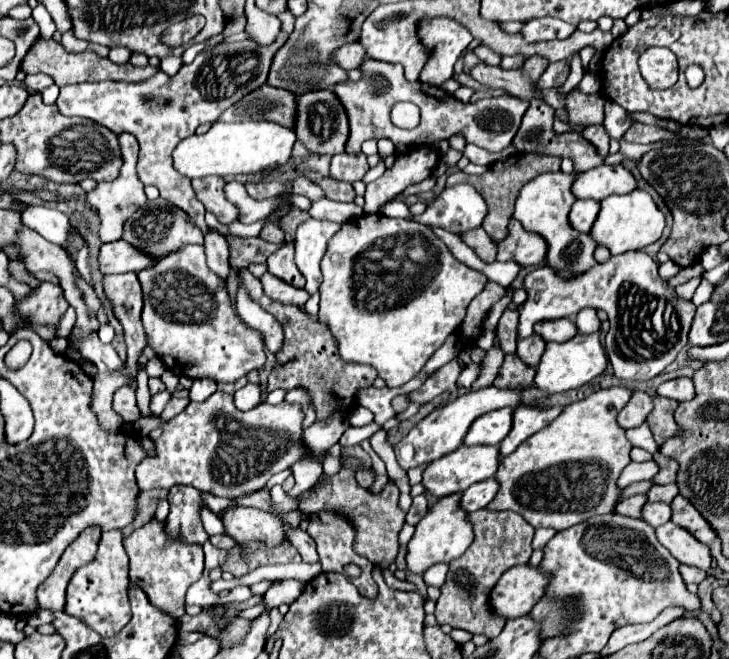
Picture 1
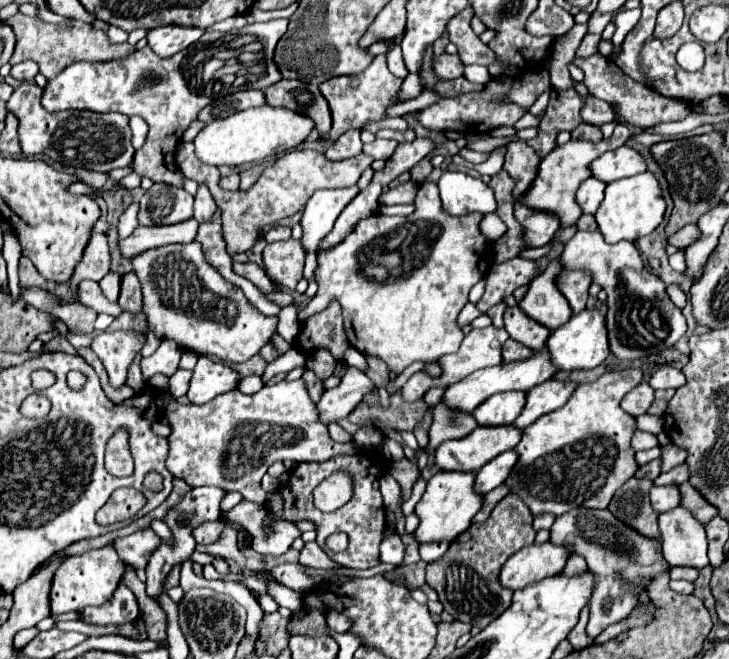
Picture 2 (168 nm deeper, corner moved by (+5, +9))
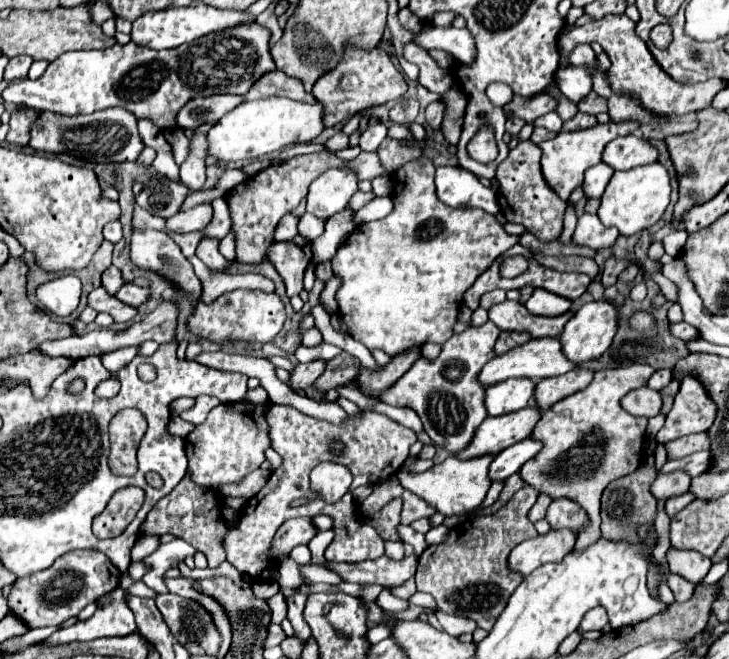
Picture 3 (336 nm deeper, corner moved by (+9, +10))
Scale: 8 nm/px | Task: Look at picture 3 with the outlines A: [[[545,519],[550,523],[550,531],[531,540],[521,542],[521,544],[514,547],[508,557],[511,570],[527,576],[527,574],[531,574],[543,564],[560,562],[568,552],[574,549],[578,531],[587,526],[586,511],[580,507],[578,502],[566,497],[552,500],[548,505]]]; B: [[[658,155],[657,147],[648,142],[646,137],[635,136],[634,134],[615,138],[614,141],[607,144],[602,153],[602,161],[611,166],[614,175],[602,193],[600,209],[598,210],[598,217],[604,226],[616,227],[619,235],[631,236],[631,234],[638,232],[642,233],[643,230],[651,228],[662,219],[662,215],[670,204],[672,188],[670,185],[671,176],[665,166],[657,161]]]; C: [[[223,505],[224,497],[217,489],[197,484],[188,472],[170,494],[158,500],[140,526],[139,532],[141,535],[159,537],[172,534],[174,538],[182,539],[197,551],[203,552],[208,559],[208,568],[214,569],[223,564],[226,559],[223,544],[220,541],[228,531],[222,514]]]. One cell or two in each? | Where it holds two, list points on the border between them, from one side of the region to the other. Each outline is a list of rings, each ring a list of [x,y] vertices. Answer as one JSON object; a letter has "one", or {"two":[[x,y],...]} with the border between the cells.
{"A":{"two":[[551,529],[568,527],[576,533]]},"B":{"two":[[656,161],[635,166],[614,171]]},"C":"one"}

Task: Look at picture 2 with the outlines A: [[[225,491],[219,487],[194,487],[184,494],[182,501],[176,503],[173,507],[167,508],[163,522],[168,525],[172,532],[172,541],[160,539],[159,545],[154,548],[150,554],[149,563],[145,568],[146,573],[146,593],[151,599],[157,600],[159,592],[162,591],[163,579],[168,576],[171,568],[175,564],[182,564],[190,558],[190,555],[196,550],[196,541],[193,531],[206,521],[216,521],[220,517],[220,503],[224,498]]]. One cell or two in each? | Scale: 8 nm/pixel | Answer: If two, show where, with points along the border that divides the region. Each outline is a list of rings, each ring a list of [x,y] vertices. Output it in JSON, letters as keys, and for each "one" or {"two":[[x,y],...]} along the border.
{"A":"one"}

